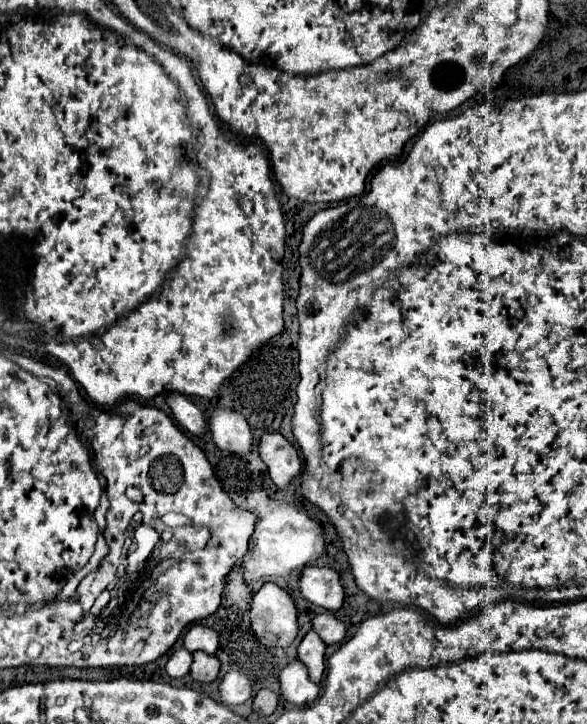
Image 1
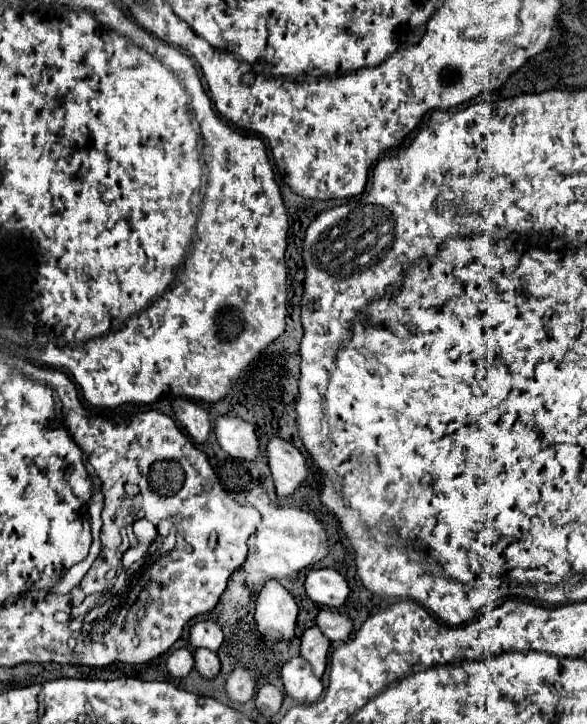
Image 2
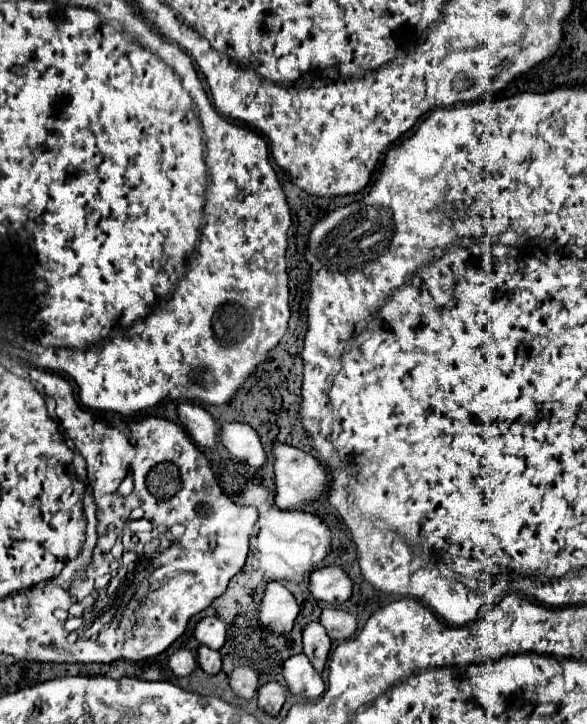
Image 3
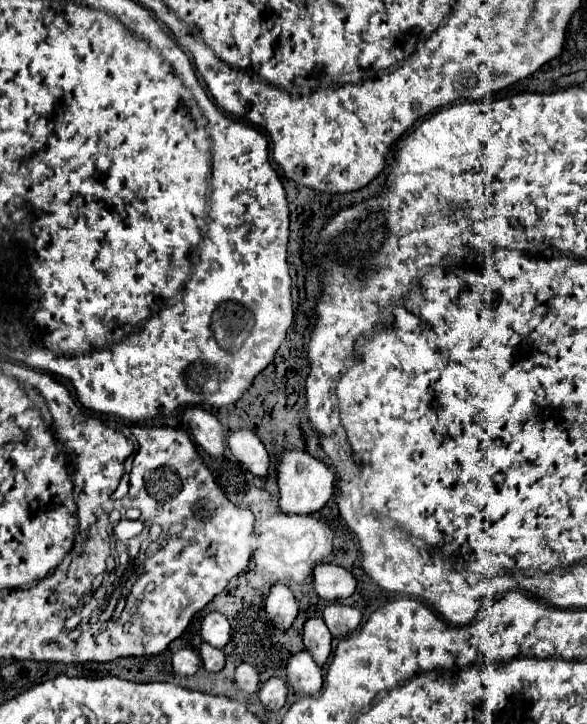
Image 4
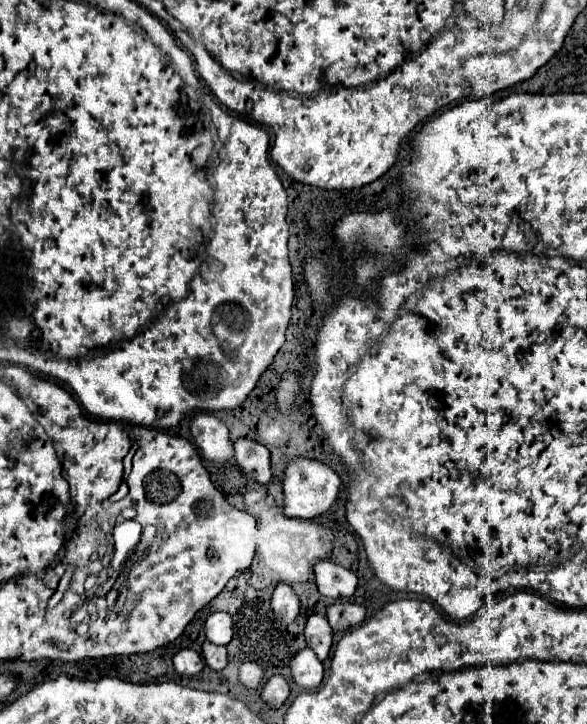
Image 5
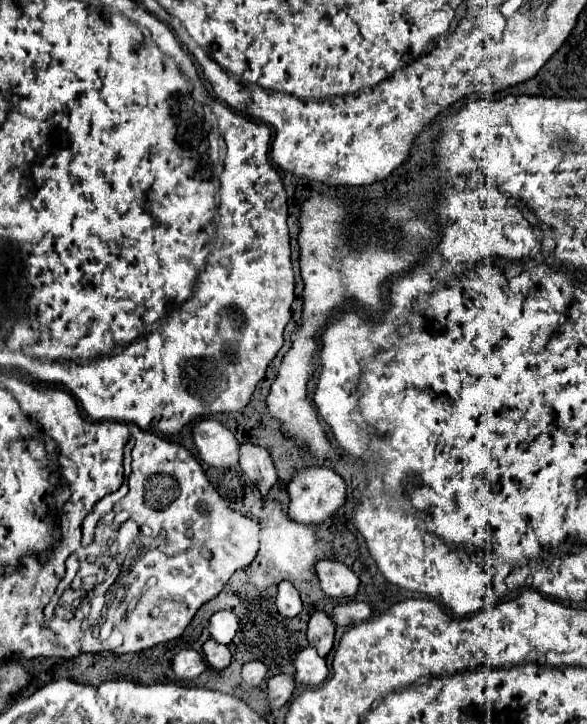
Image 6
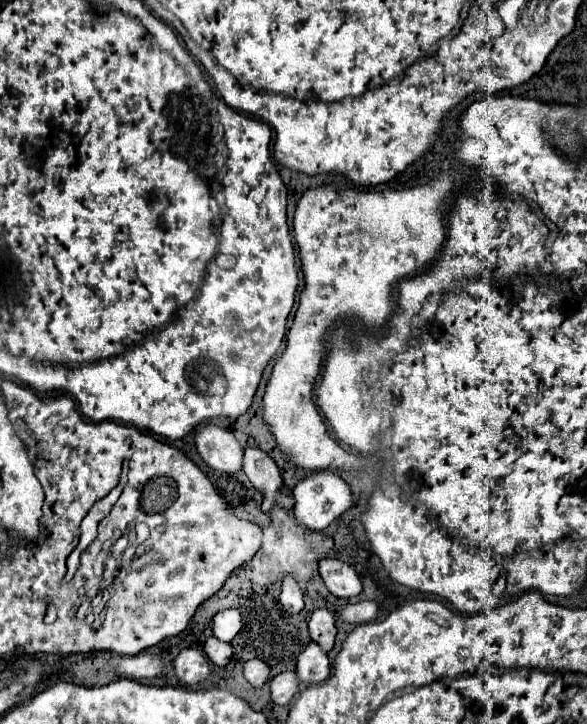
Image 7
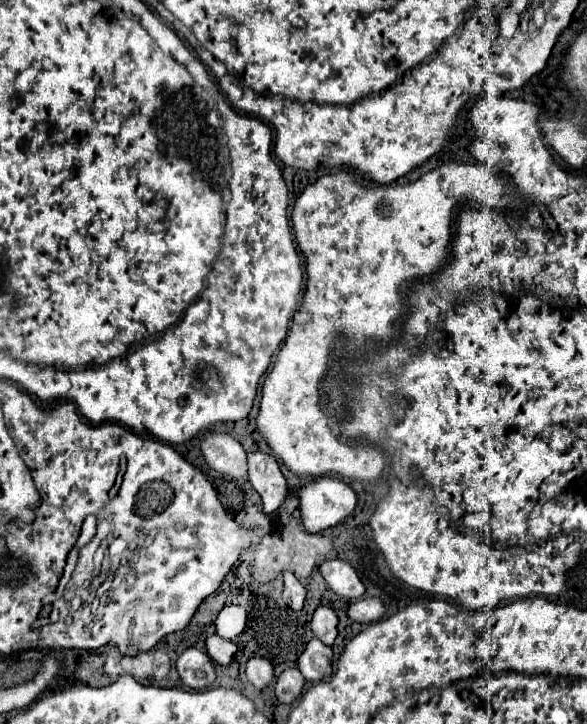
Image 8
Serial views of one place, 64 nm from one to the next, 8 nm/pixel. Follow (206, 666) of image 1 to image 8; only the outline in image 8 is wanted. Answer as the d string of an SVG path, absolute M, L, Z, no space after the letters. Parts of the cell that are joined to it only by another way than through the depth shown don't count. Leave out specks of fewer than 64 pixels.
M212 634L206 640L206 652L218 664L224 664L224 666L230 664L234 654L236 654L236 650L238 648L236 648L236 644L232 640L226 640L226 638L218 636L218 634Z

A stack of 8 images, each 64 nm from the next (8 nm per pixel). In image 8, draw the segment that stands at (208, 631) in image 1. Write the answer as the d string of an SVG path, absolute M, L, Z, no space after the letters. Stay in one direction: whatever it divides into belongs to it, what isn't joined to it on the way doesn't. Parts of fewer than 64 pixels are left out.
M226 606L216 618L216 634L222 638L238 636L248 622L248 612L242 606Z

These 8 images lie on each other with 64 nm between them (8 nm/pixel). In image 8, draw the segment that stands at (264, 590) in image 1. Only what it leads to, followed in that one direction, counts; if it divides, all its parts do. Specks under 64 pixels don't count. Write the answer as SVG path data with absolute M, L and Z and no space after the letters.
M284 572L284 602L292 610L302 610L306 600L306 588L298 582L298 578L292 572Z

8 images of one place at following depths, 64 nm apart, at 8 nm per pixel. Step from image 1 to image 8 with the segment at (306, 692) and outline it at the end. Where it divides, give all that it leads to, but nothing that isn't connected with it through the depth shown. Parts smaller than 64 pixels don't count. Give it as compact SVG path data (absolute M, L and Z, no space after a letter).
M312 638L298 658L298 668L302 670L306 680L318 682L332 674L332 658L334 658L332 648L320 642L318 638Z

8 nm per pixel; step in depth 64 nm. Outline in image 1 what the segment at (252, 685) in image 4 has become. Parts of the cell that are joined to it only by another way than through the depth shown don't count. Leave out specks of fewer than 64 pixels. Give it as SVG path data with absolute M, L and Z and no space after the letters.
M232 670L222 678L222 686L220 686L220 696L222 702L228 706L234 704L244 704L246 700L250 700L252 696L252 684L250 678L240 672L240 670Z

